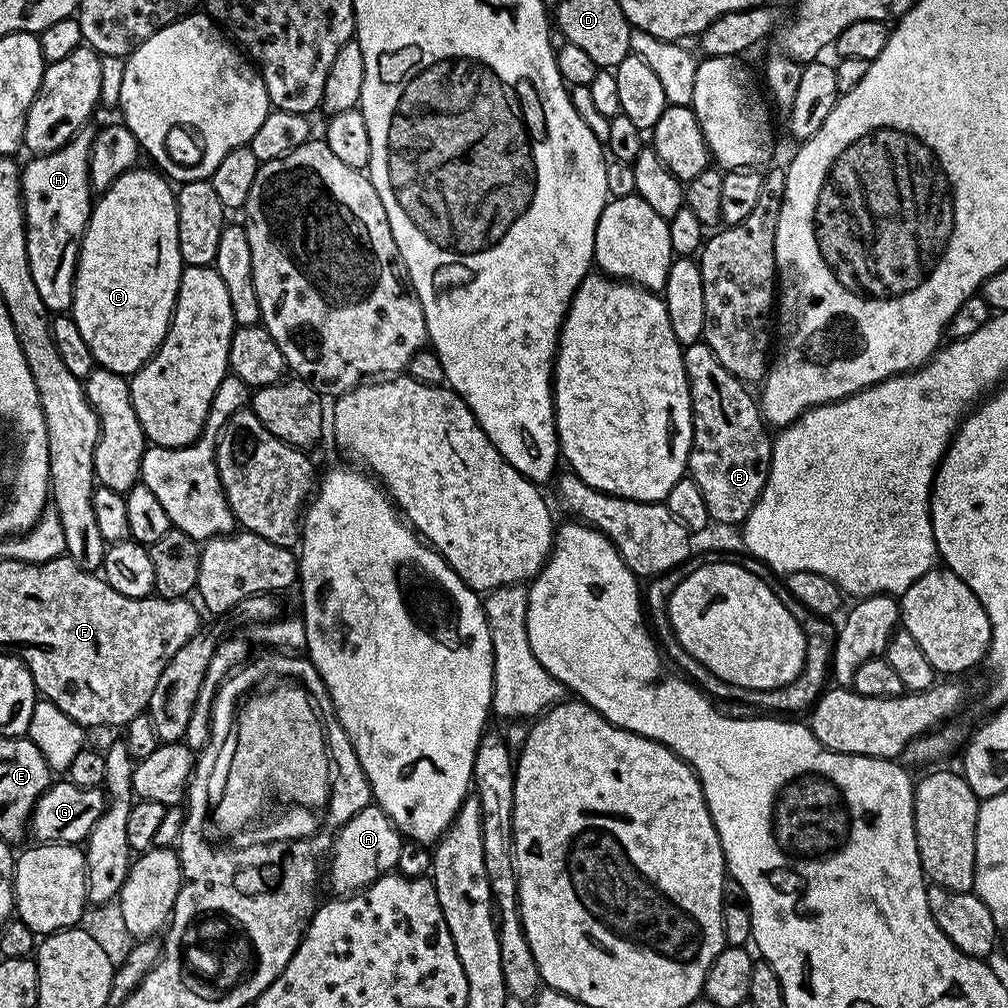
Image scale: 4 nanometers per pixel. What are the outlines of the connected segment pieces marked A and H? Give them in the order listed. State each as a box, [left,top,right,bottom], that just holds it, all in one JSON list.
[[326,802,402,896],[20,128,94,314]]

